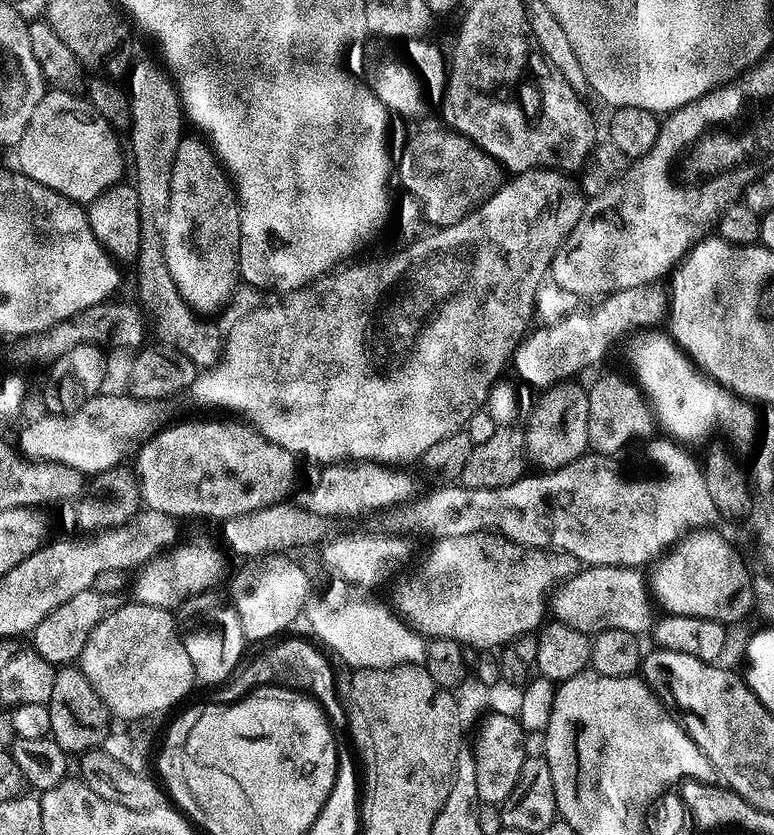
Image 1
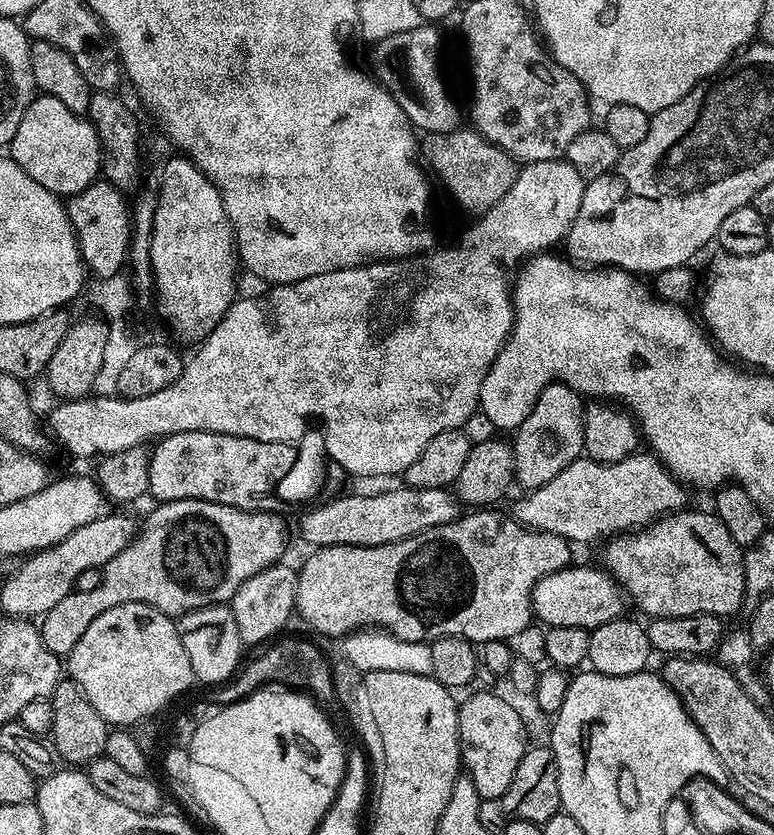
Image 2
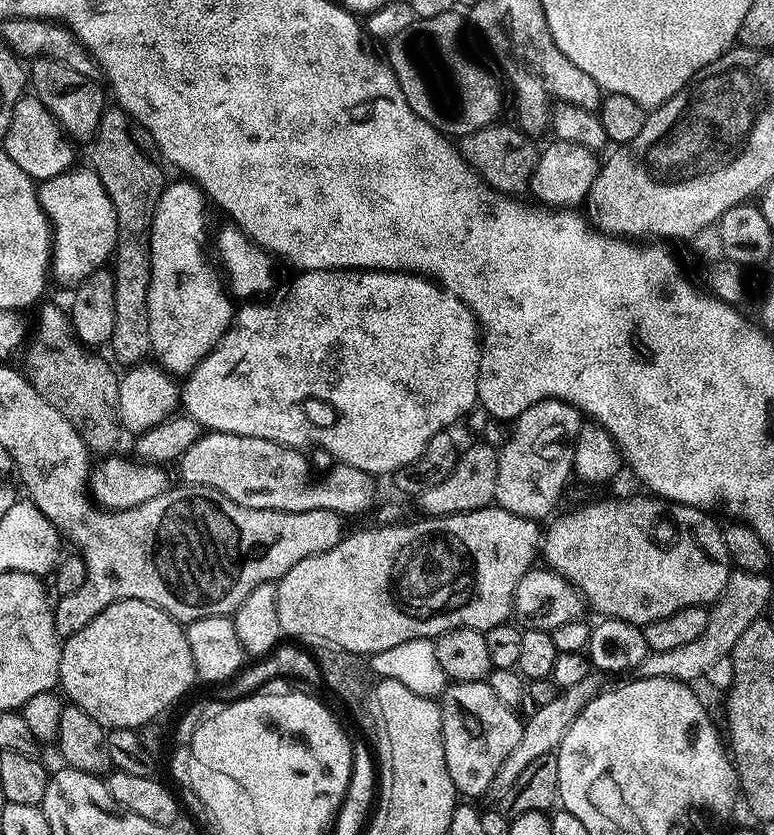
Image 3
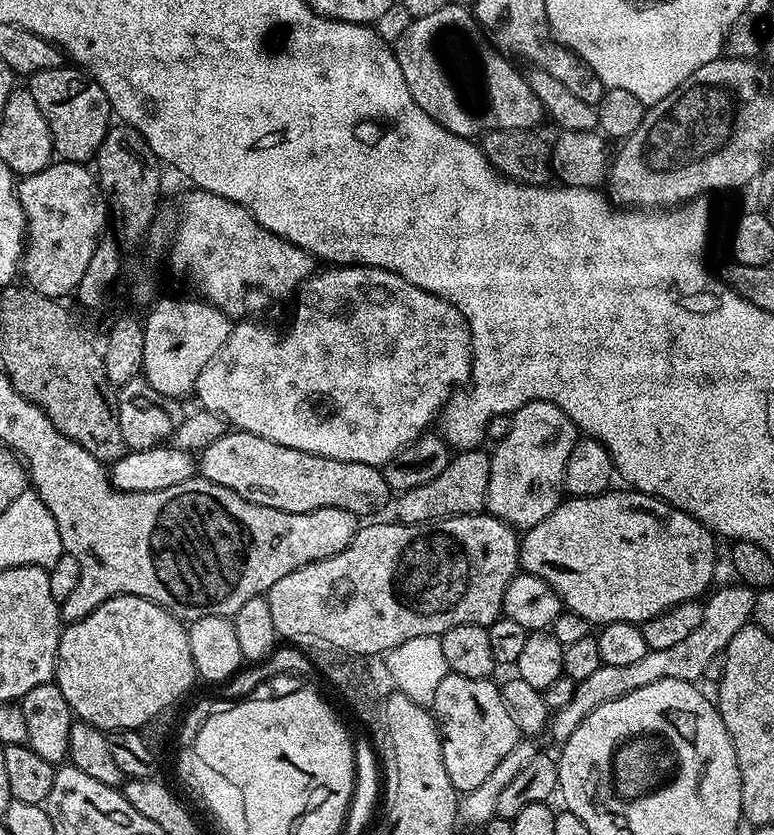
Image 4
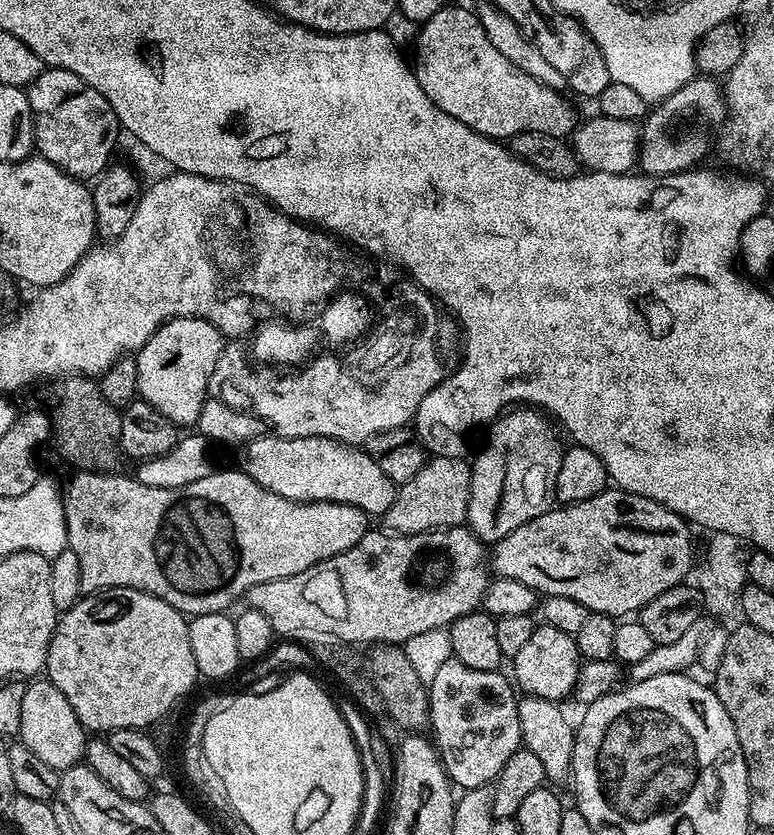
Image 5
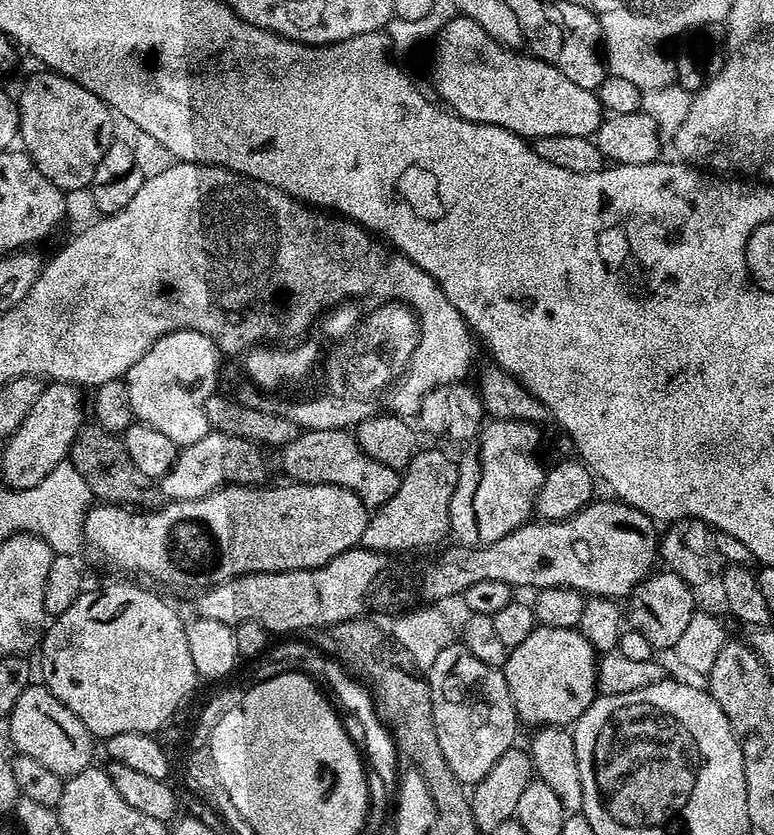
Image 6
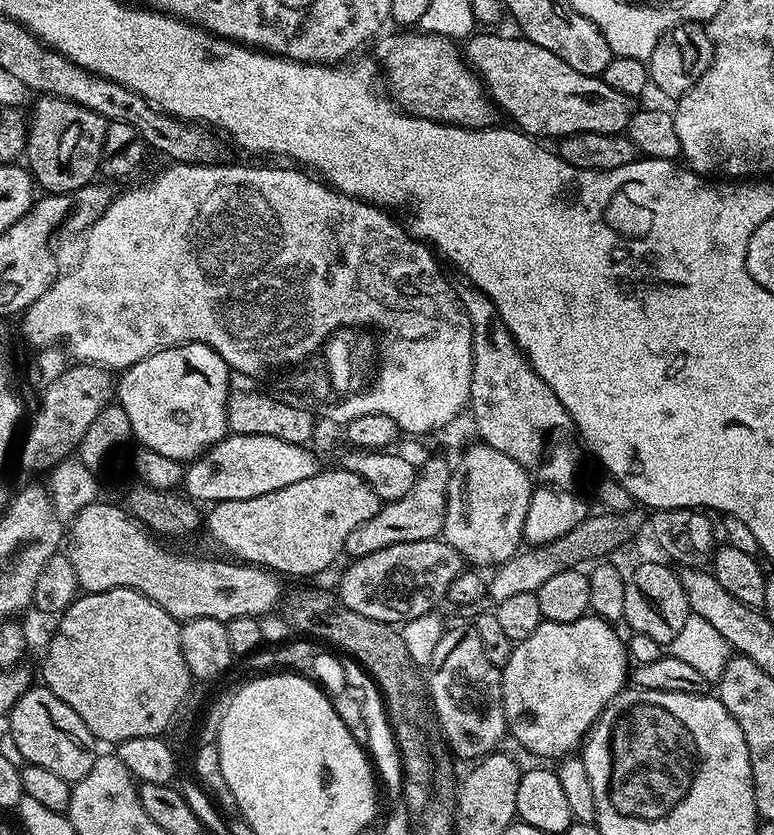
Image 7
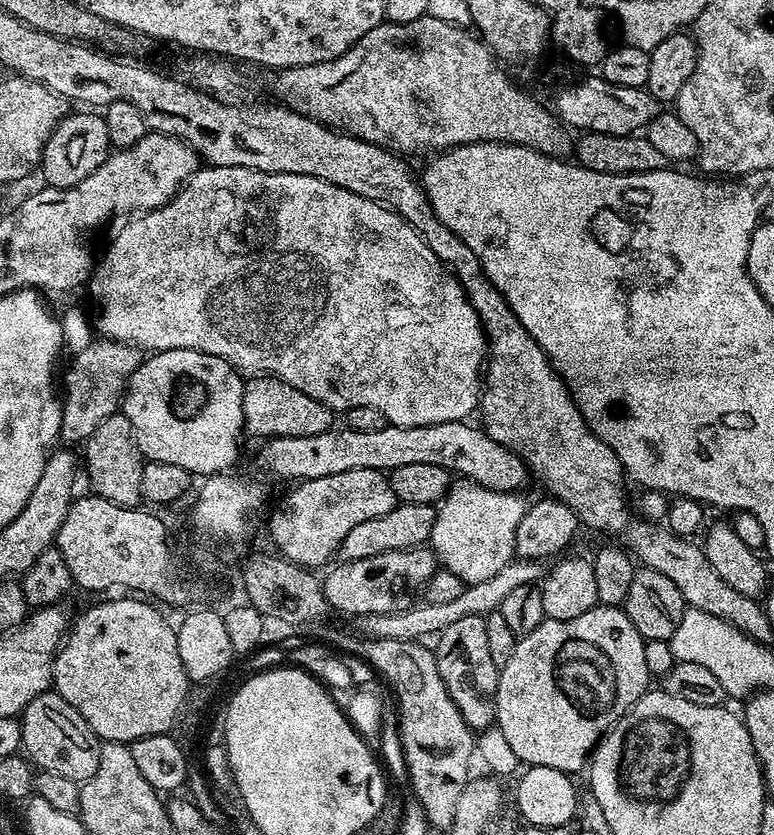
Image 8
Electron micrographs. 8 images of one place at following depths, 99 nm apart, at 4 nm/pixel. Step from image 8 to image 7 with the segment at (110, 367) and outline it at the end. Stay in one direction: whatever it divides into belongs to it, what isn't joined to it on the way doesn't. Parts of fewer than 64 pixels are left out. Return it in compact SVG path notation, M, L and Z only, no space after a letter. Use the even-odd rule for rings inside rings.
M73 363L55 382L43 389L40 400L40 409L28 428L28 438L24 442L24 464L32 472L51 473L52 469L59 466L63 460L69 459L79 449L82 438L86 438L86 430L90 430L90 422L102 414L107 404L114 400L114 376L107 368L98 364Z

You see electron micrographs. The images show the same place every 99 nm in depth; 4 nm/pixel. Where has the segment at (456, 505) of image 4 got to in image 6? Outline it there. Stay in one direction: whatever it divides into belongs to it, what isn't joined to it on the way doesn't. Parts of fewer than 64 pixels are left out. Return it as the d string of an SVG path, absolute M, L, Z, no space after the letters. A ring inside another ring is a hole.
M428 448L417 451L414 459L409 462L408 467L403 469L400 485L390 498L390 502L380 505L368 517L368 525L362 534L360 544L365 548L381 554L388 552L406 552L410 548L428 548L439 540L444 540L452 532L452 519L450 518L451 502L454 498L454 490L458 486L458 464L444 452L436 448Z

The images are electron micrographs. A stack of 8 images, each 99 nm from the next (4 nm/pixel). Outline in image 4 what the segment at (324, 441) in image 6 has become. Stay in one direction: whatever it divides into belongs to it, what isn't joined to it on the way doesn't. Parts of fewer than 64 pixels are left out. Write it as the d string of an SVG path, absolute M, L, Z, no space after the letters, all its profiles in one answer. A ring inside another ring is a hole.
M228 430L218 442L210 442L198 456L198 472L203 479L214 482L218 486L226 486L226 490L234 490L246 502L254 502L258 506L270 506L274 510L287 512L309 512L319 508L341 508L350 510L357 518L368 518L384 503L390 500L390 489L383 471L374 465L363 465L362 462L336 461L334 458L322 457L302 450L294 450L290 446L278 446L278 442L270 442L258 434L250 434L239 430Z

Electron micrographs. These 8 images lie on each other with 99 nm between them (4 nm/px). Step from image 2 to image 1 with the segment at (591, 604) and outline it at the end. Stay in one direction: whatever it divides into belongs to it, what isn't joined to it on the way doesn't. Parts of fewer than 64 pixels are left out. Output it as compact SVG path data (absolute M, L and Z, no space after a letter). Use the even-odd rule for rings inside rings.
M614 564L585 567L559 585L550 602L551 615L553 612L556 615L553 617L559 623L585 634L595 634L602 630L647 633L654 623L654 600L650 595L649 581L647 584L640 572L643 571L639 567L625 568Z

